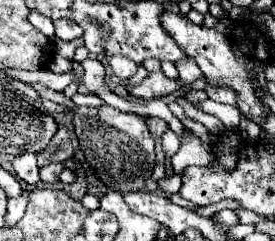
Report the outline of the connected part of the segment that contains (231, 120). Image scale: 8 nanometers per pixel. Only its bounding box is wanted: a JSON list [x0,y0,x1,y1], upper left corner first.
[190,99,240,129]

